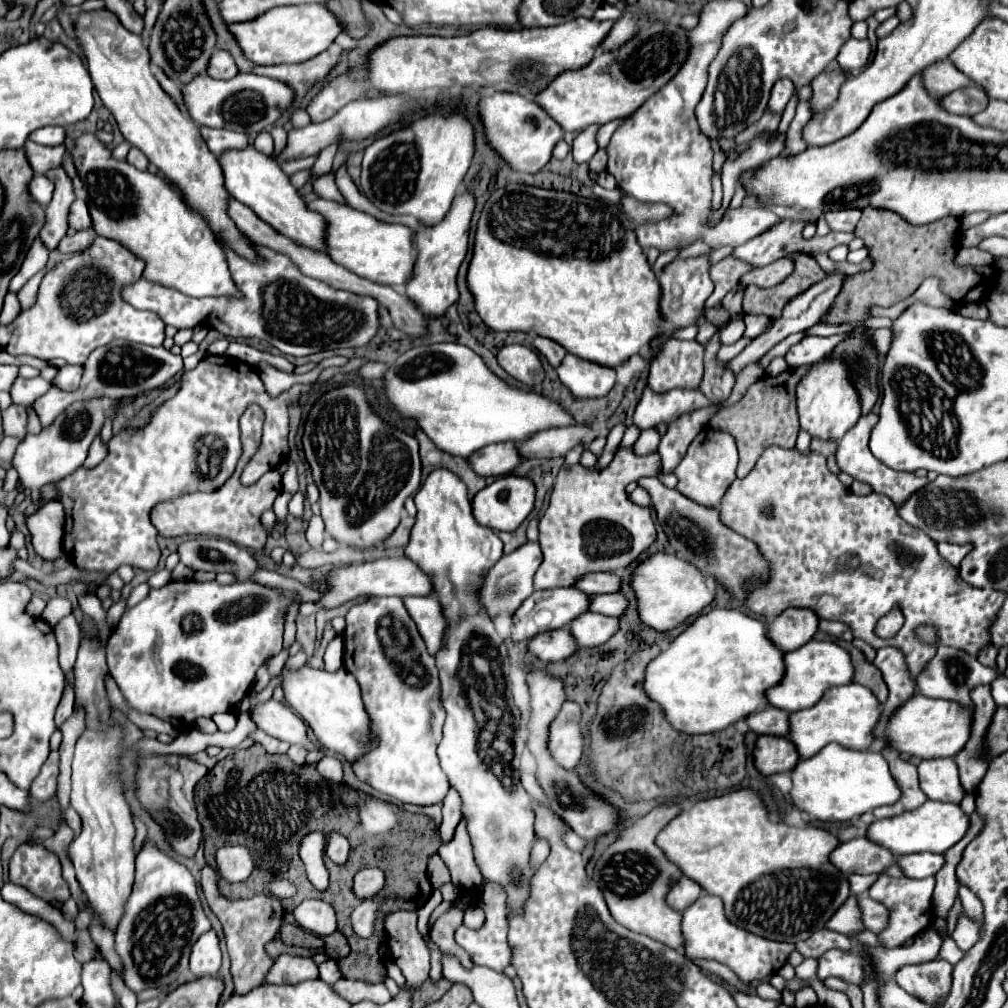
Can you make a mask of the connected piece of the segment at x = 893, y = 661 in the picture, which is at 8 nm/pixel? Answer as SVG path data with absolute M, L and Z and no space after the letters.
M892 647L878 649L874 665L882 671L884 681L890 689L890 697L888 697L888 701L884 705L884 713L882 713L884 717L888 717L888 713L892 713L892 709L900 707L916 691L916 687L914 687L914 681L908 677L902 653L898 649L892 649Z

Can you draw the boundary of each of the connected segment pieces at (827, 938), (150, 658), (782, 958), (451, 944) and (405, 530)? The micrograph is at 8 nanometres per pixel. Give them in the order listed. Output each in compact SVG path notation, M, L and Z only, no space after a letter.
M822 929L820 933L814 933L808 941L796 943L796 951L800 951L804 957L814 957L814 959L818 959L824 951L834 949L834 947L838 947L838 949L850 949L852 941L846 935Z
M172 581L168 583L166 587L162 589L152 589L150 595L140 601L138 605L134 605L132 609L128 609L120 623L116 625L112 637L108 639L108 645L106 645L106 659L108 659L108 671L110 675L114 677L114 681L118 683L126 703L140 711L140 713L148 713L148 715L154 715L162 721L168 721L174 725L174 729L182 731L182 729L188 729L194 725L194 721L198 717L212 717L216 713L226 713L226 711L232 711L248 693L254 677L256 677L256 671L274 655L278 655L282 651L282 635L284 635L284 625L286 625L286 613L288 613L288 607L292 605L292 595L284 595L280 589L270 589L270 587L264 587L264 585L258 585L254 581L246 581L246 583L232 583L232 585L220 585L218 581L206 581L206 583L200 583L200 581Z
M702 893L684 913L682 913L682 935L684 935L684 951L694 959L712 959L726 967L730 967L740 981L752 983L768 979L776 973L794 951L794 944L768 941L764 937L756 937L752 933L744 933L744 929L736 929L724 917L724 905L720 899Z
M450 907L446 913L442 913L432 931L430 931L430 937L434 939L434 943L444 951L444 953L450 953L450 955L456 955L458 961L468 969L472 967L472 959L466 955L464 949L460 949L460 945L456 945L454 941L454 931L462 925L462 913L456 909L456 907Z
M404 515L402 521L400 521L400 525L396 527L396 531L384 541L384 547L386 549L390 549L390 547L404 547L408 543L408 535L410 535L412 523L414 523L414 519L408 517L408 515Z

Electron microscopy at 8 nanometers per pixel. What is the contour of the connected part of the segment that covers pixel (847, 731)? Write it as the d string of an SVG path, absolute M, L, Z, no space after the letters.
M848 683L840 687L826 689L822 699L808 707L790 713L790 733L788 739L796 745L802 759L816 755L828 743L840 743L846 749L868 749L870 747L870 733L880 717L880 703L870 689L858 683Z

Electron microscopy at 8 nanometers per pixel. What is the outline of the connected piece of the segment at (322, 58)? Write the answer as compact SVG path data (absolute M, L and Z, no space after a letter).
M332 43L326 51L312 57L310 61L296 63L296 65L254 67L252 73L284 81L288 87L292 87L292 91L298 97L302 97L318 79L324 79L324 75L332 69L332 65L336 65L336 61L340 57L340 51L342 51L342 47L338 47L338 43Z

